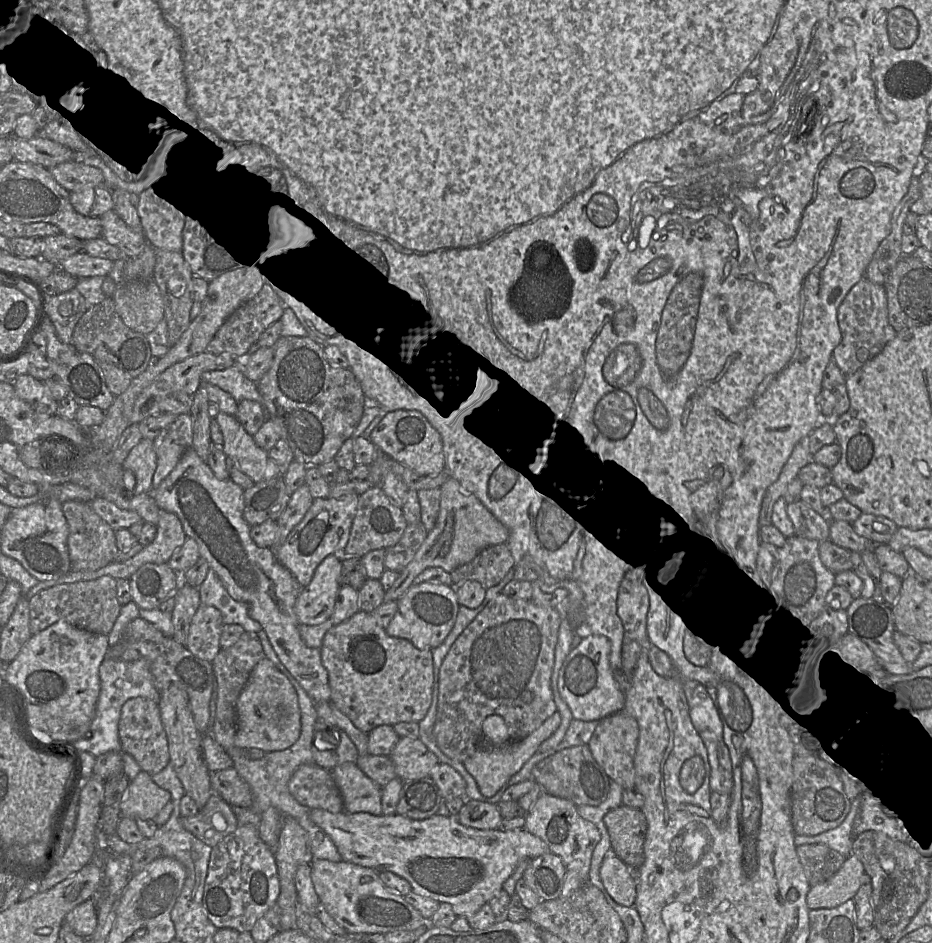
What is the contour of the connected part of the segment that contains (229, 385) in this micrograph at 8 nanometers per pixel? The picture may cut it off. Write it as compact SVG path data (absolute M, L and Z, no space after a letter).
M241 362L225 369L206 371L201 375L203 383L209 383L229 393L236 402L252 400L263 405L263 398L257 383L249 380L243 373Z

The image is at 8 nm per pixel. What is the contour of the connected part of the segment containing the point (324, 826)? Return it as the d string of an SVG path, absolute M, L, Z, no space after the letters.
M311 809L310 819L333 841L342 860L377 872L389 871L407 880L412 890L439 903L452 906L456 916L471 917L502 889L504 882L524 860L532 860L551 853L548 845L527 831L480 830L462 825L457 816L434 815L424 820L413 820L398 814L374 816L369 813L330 813L322 809Z

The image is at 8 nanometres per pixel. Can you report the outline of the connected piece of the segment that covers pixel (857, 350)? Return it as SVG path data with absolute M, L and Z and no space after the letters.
M862 277L848 292L838 308L841 342L834 349L832 361L847 376L879 354L897 334L888 321L887 297L884 285Z

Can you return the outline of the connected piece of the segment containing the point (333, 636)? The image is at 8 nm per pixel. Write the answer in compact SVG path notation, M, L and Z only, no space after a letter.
M359 610L349 619L332 626L324 635L320 652L328 672L330 701L363 733L369 734L382 725L419 723L427 715L434 686L432 651L418 649L407 639L389 636L372 613Z

